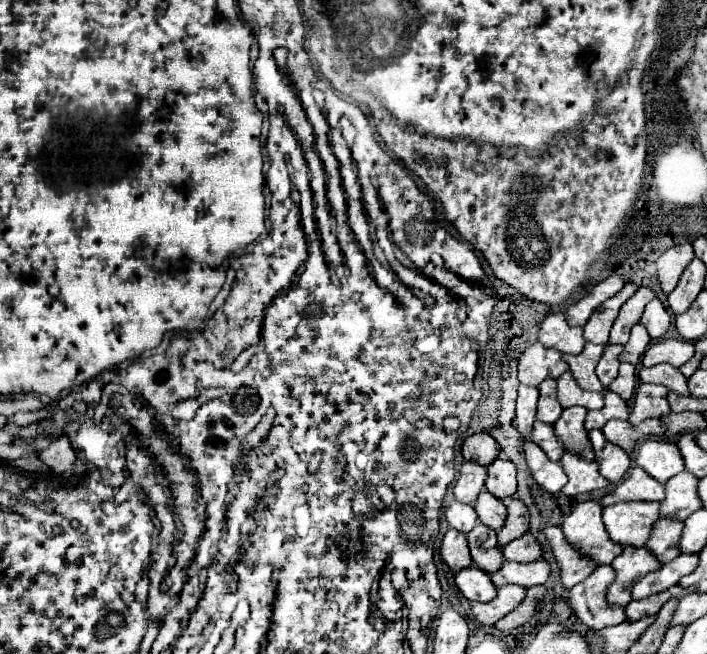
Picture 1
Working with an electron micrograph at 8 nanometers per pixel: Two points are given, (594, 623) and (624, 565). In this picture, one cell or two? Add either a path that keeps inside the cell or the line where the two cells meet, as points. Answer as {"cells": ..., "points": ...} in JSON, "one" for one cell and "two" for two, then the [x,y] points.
{"cells":"two","points":[[611,566],[613,567],[615,572],[615,579],[613,579],[613,582],[607,587],[606,600],[609,605],[625,608]]}

